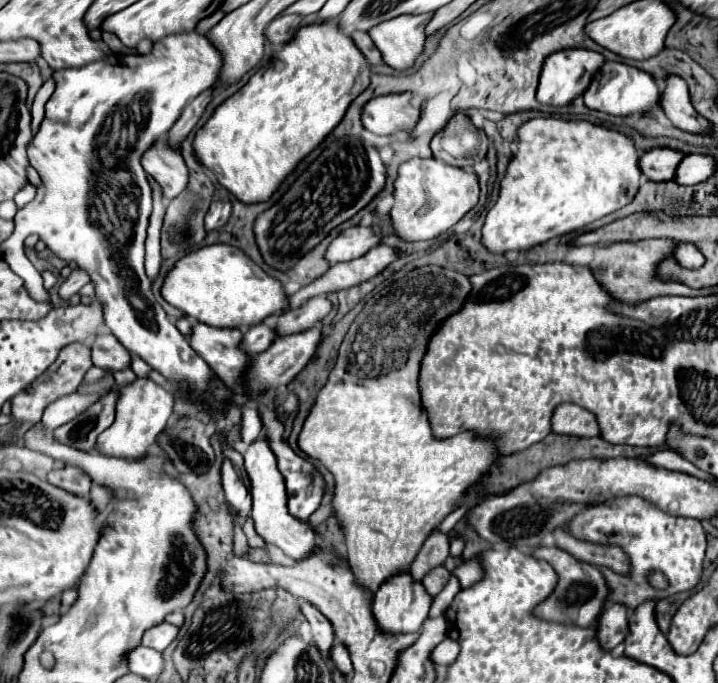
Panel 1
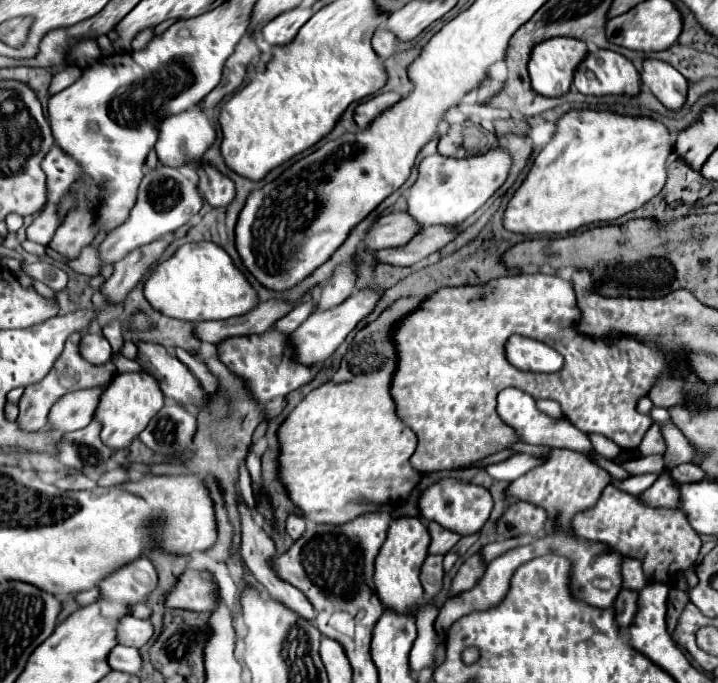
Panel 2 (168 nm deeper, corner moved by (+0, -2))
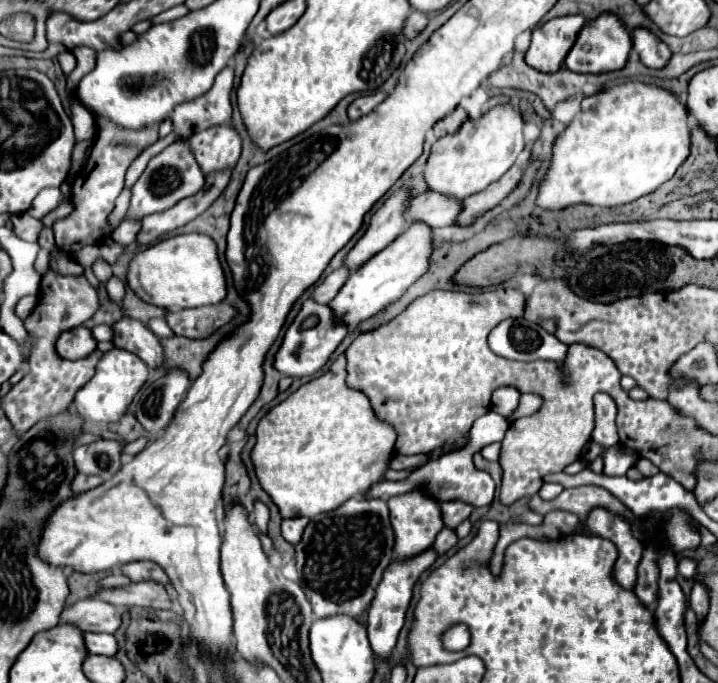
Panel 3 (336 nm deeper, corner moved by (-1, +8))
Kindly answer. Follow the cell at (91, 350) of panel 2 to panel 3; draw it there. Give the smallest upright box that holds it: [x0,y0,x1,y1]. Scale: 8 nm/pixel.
[56,326,96,360]

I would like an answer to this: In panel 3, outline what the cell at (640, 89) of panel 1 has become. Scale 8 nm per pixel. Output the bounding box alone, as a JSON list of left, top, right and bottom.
[564,12,632,74]

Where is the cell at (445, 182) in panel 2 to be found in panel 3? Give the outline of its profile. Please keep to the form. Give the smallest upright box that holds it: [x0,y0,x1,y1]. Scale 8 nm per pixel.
[426,102,526,198]

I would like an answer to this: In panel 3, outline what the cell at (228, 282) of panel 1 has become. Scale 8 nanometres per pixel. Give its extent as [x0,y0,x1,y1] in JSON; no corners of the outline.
[126,234,226,310]

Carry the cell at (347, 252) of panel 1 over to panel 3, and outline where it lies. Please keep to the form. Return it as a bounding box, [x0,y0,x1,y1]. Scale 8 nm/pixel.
[410,192,464,228]

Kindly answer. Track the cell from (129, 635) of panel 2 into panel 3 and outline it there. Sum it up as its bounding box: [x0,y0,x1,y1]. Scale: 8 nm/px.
[62,598,120,634]

